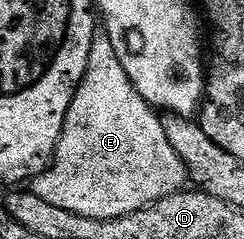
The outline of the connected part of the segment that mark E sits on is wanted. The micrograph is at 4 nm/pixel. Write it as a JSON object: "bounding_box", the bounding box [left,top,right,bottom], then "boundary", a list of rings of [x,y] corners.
{"bounding_box":[33,35,188,219],"boundary":[[[105,35],[95,36],[84,79],[78,84],[72,107],[68,107],[66,112],[58,150],[47,169],[33,178],[33,193],[40,195],[40,199],[45,199],[47,203],[64,207],[64,211],[76,211],[76,215],[88,215],[92,219],[116,219],[185,190],[188,185],[186,164],[180,155],[176,155],[176,151],[172,151],[172,143],[168,143],[162,123],[163,118],[154,106],[142,98],[140,91],[136,91],[120,59],[116,59],[116,47],[112,47],[112,39]]]}

